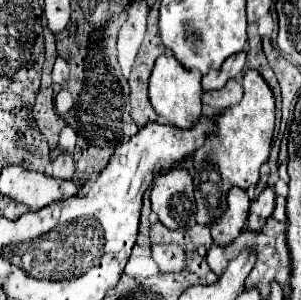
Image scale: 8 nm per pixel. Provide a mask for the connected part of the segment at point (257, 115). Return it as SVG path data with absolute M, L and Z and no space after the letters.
M248 71L242 79L244 97L238 105L224 111L218 121L218 135L210 135L200 151L194 153L194 197L198 205L196 221L214 225L226 209L226 193L232 187L250 189L260 181L260 165L268 159L274 133L274 97L266 81Z

